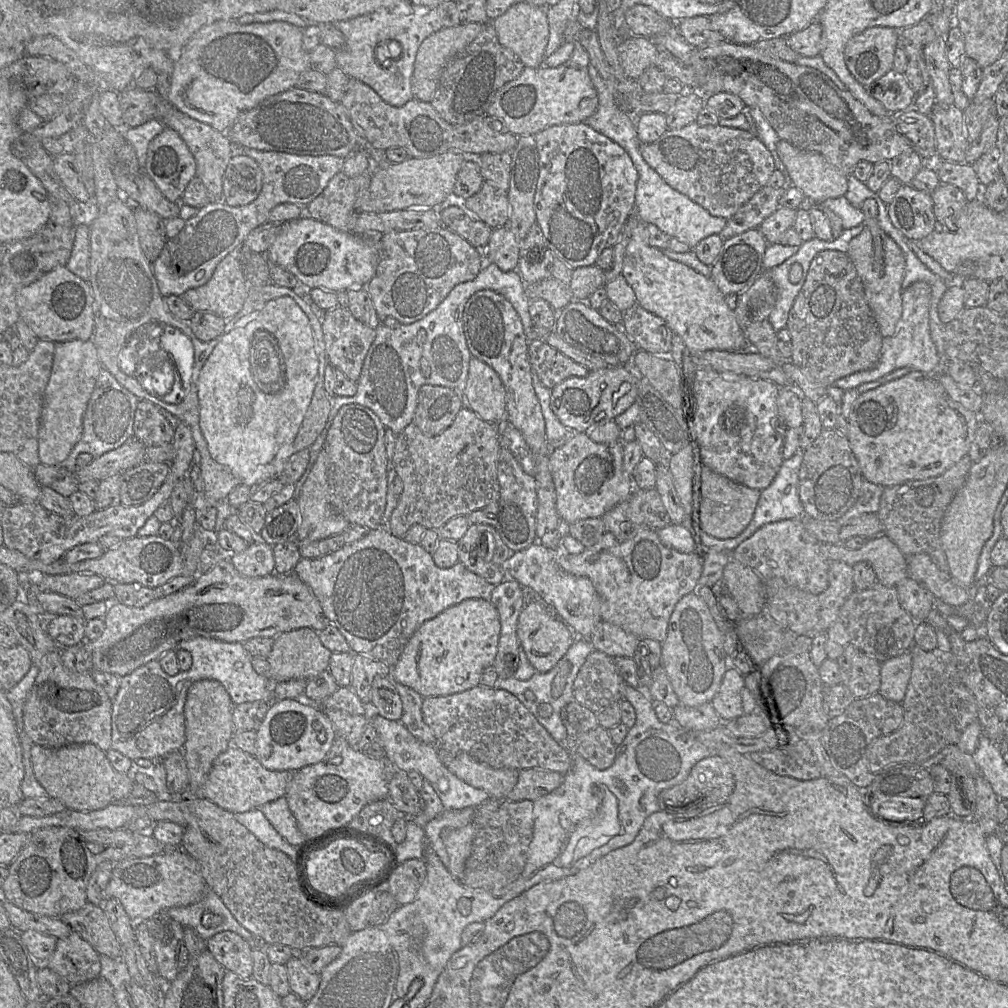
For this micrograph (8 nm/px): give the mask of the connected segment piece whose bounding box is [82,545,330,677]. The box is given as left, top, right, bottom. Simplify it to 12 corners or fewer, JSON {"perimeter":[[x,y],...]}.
{"perimeter":[[218,545],[191,585],[112,603],[82,642],[124,677],[197,636],[244,644],[330,624],[294,573],[247,577]]}

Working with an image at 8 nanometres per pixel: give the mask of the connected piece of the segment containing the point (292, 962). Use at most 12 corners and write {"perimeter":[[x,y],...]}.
{"perimeter":[[297,954],[285,965],[291,992],[305,1003],[320,985]]}

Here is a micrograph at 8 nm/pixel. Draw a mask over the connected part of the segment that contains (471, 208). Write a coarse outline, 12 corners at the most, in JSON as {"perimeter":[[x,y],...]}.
{"perimeter":[[484,182],[464,209],[492,229],[508,224],[507,192]]}

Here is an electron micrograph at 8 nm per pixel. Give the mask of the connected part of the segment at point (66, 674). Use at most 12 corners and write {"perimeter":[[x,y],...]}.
{"perimeter":[[62,652],[40,661],[24,732],[57,749],[112,743],[112,700]]}

